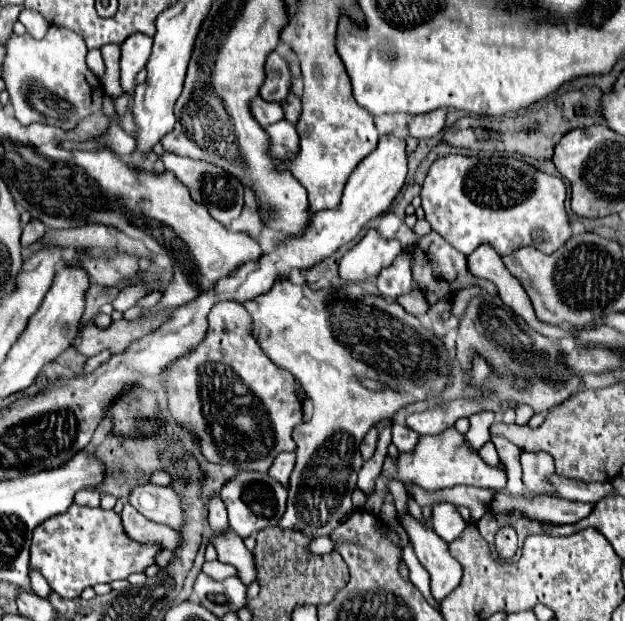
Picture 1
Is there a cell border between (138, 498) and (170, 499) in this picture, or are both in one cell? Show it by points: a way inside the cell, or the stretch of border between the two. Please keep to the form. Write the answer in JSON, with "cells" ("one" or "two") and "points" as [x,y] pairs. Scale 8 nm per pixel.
{"cells":"one","points":[[152,489]]}

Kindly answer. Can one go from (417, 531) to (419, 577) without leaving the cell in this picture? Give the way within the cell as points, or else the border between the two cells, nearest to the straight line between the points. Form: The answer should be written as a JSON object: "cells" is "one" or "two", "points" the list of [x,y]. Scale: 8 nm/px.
{"cells":"two","points":[[409,543],[412,545],[413,551],[416,553],[416,556],[418,557],[420,564],[422,564],[422,566],[429,572],[431,598]]}

